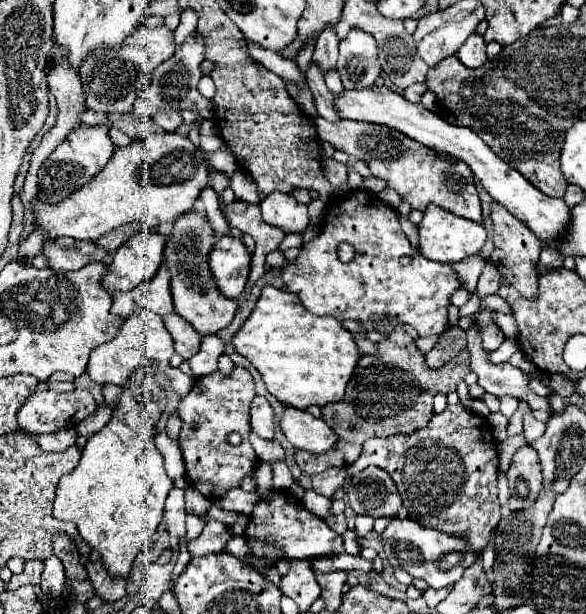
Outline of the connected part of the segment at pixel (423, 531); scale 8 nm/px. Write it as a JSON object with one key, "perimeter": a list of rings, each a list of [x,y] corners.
{"perimeter":[[[394,517],[390,525],[382,533],[384,553],[392,567],[406,569],[412,577],[424,579],[430,587],[452,587],[462,577],[462,571],[476,561],[476,553],[462,541],[460,537],[450,537],[444,531],[436,531],[432,527],[420,525],[414,519],[398,519]]]}

